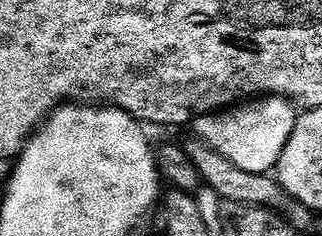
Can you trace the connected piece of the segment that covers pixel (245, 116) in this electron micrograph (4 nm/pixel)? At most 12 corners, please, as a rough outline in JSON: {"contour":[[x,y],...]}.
{"contour":[[258,97],[192,124],[236,169],[280,161],[295,104]]}

